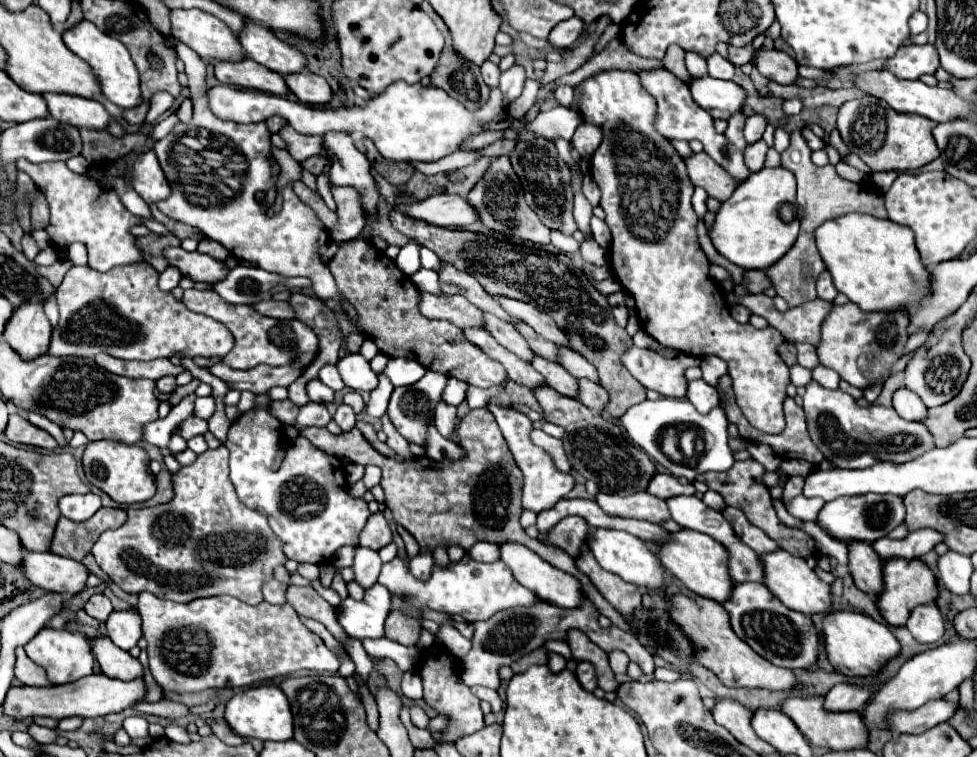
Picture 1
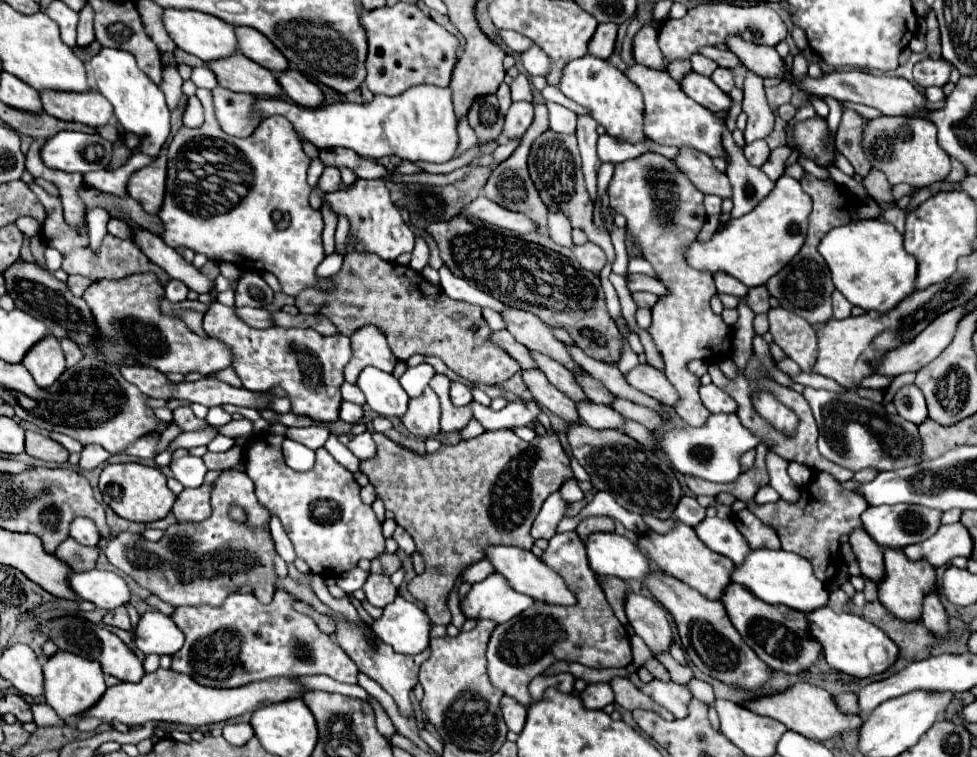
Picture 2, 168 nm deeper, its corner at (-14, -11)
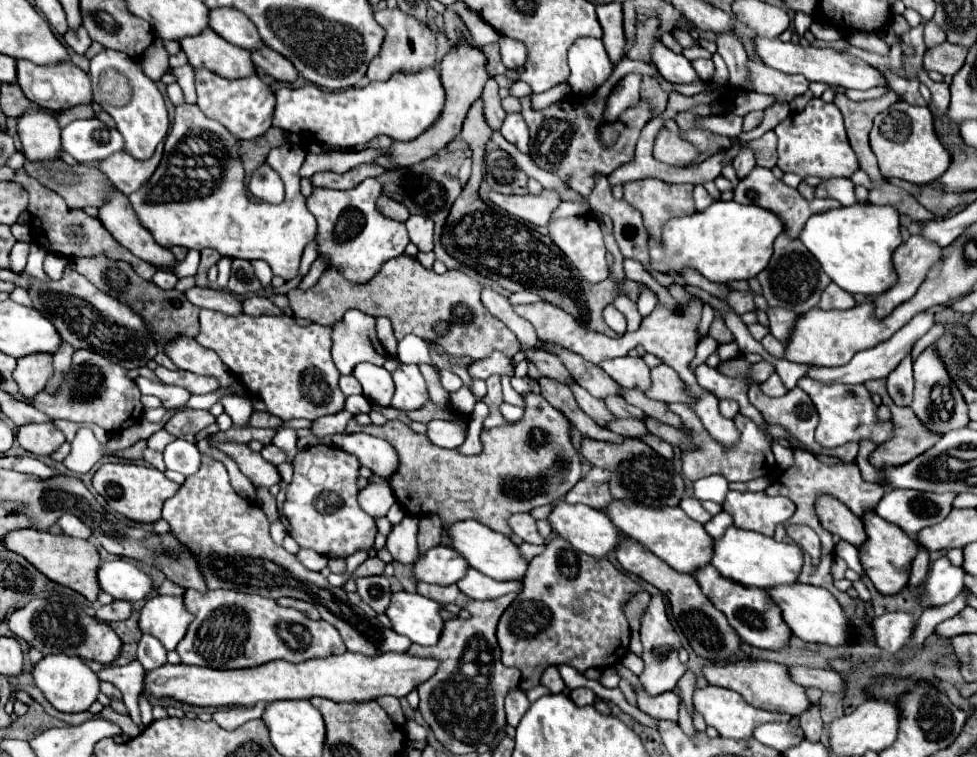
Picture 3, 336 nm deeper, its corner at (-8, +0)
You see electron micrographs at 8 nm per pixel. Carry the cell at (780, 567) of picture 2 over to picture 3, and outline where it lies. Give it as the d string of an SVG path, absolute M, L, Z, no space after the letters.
M730 525L720 539L714 539L714 555L710 563L726 579L748 587L766 589L774 585L792 585L798 581L798 573L802 569L802 549L794 543L778 543L772 537Z

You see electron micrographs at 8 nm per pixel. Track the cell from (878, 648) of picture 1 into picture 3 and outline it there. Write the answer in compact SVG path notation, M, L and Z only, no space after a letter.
M794 583L794 585L776 585L772 589L766 589L766 593L772 597L772 601L780 607L782 617L790 631L800 637L806 643L824 643L830 647L840 647L846 643L846 633L850 629L848 617L844 615L840 603L834 599L834 595L822 587Z

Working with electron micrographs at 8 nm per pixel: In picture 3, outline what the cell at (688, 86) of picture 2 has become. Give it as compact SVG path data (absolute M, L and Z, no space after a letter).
M654 41L650 47L650 61L656 65L660 75L672 83L692 83L698 81L696 71L684 55L676 55L666 49L660 41Z

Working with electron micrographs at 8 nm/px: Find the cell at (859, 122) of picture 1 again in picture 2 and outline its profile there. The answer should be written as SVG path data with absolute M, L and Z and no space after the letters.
M872 118L864 124L862 148L872 166L882 170L890 184L906 182L912 188L924 188L944 180L950 174L950 156L936 142L936 124L926 118Z

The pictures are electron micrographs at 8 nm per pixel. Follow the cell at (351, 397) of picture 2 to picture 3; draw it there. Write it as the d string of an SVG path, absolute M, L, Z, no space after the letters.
M342 375L340 377L340 389L344 395L360 395L362 393L362 385L358 383L358 379L354 375Z

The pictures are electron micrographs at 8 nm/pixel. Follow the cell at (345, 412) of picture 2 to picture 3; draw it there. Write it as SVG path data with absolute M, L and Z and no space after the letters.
M352 395L352 397L346 399L346 411L350 411L352 415L370 413L372 411L372 401L368 401L368 397L364 397L364 395Z

